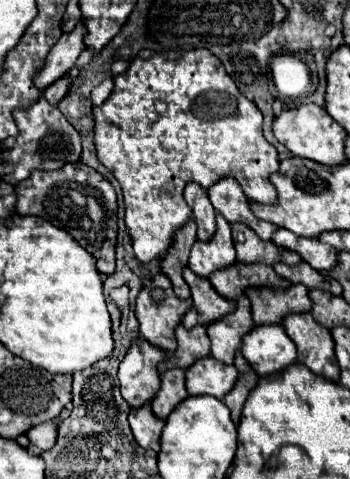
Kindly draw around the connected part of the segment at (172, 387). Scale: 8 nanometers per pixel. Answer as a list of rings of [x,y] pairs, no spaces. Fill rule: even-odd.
[[[168,370],[162,374],[162,388],[152,400],[152,410],[160,420],[166,420],[168,414],[188,398],[186,386],[184,386],[184,370]]]

